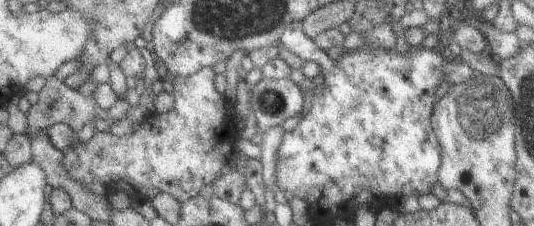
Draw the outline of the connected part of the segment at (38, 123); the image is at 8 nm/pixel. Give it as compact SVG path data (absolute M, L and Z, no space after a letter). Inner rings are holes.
M53 75L46 78L44 85L37 91L38 99L35 104L30 106L30 109L24 114L26 118L25 136L36 135L39 131L45 131L46 128L57 123L63 123L69 126L76 134L83 126L87 126L95 119L102 118L103 120L114 122L123 119L125 113L129 109L129 105L125 98L117 99L109 108L102 109L95 104L91 96L83 96L78 91L67 87L63 81L57 80Z

